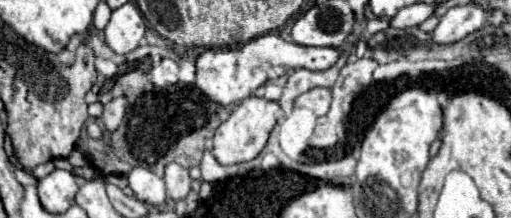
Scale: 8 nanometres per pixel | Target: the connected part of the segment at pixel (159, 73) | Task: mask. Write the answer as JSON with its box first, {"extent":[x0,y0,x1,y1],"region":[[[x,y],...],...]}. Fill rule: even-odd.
{"extent":[148,59,178,87],"region":[[[162,59],[156,67],[150,69],[148,77],[150,77],[150,83],[154,83],[156,87],[178,83],[178,65],[172,59]]]}

